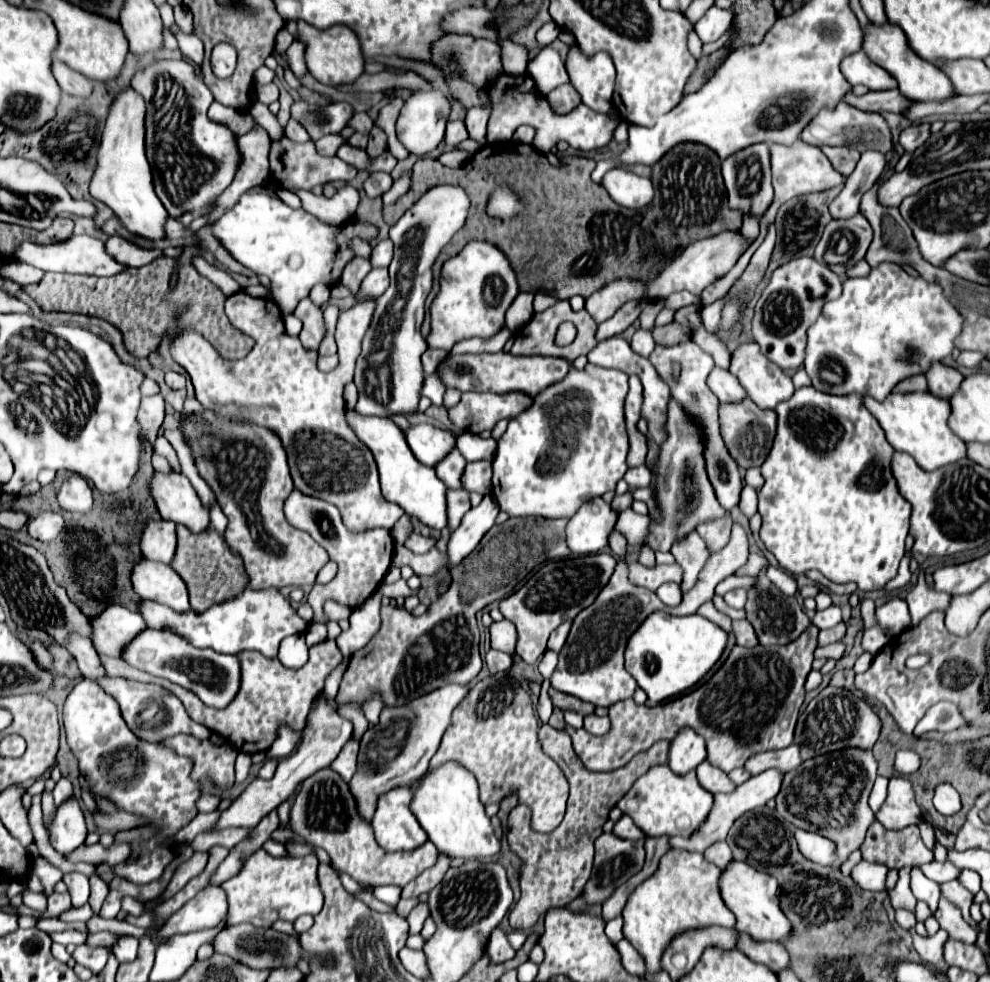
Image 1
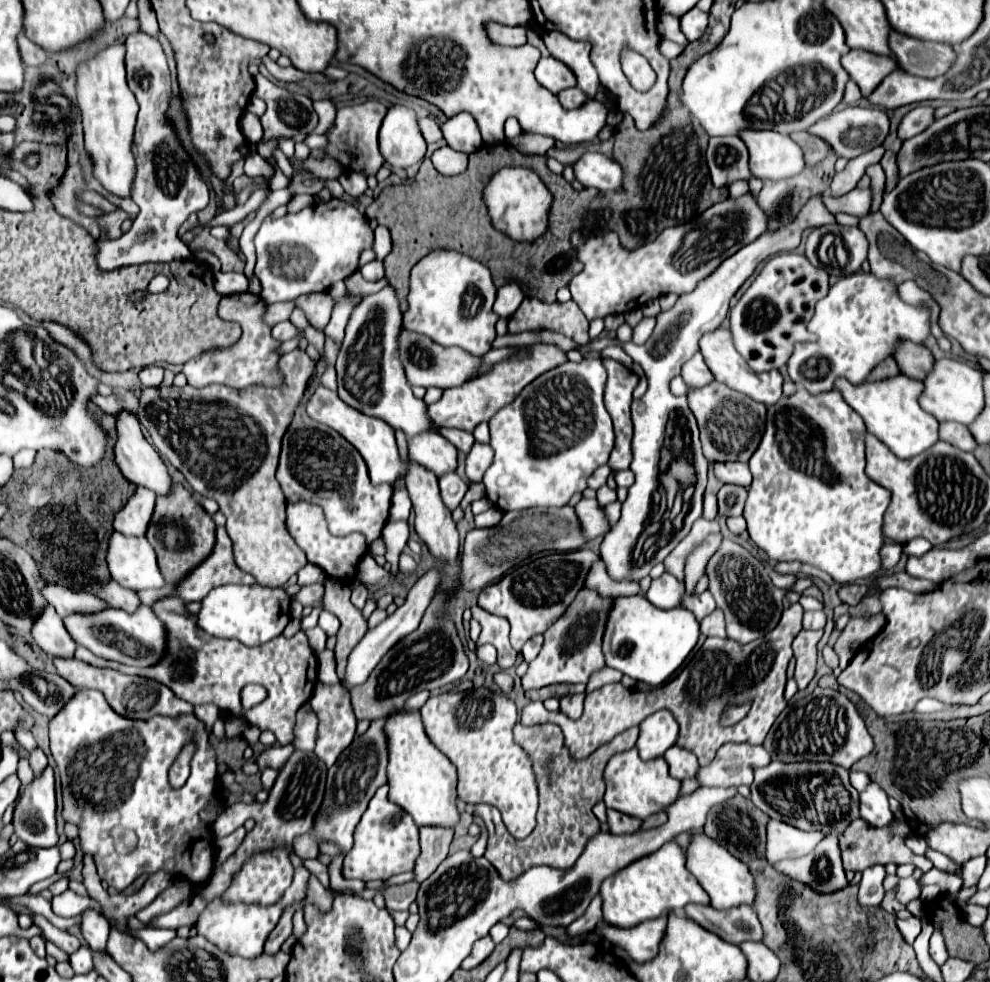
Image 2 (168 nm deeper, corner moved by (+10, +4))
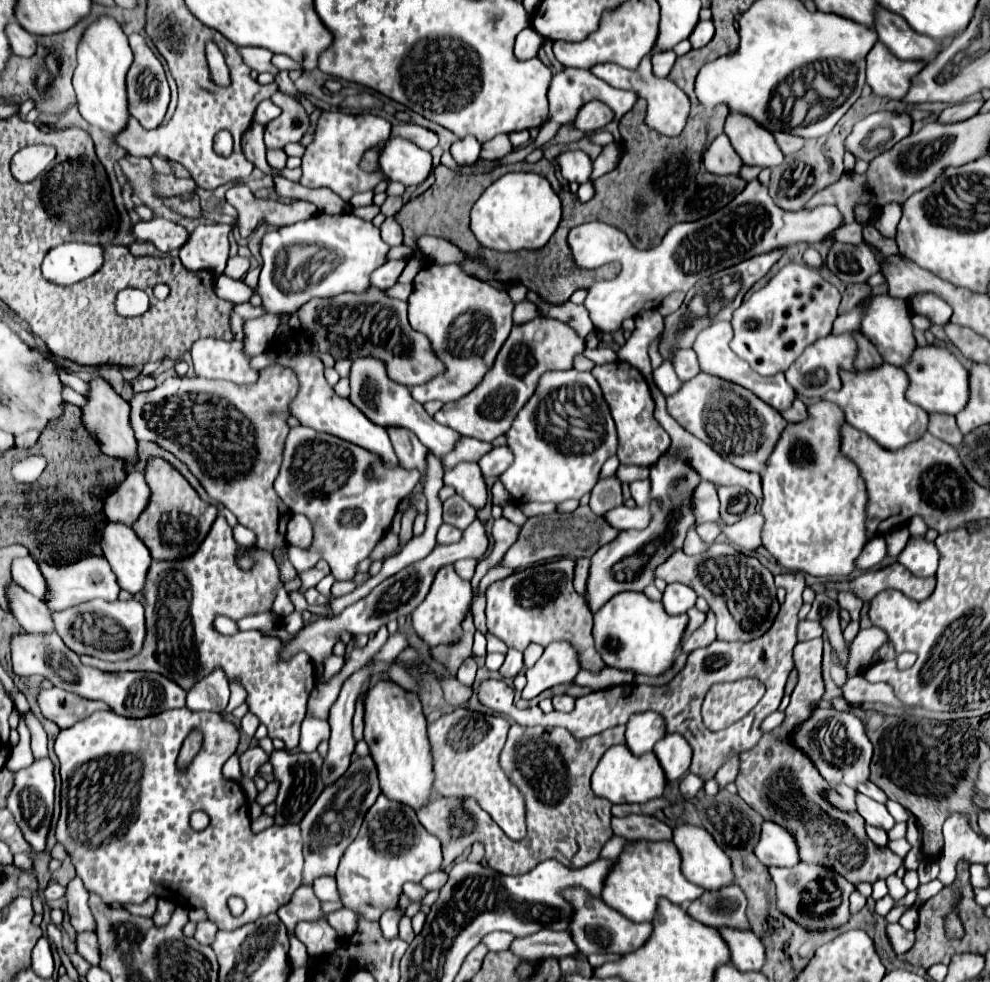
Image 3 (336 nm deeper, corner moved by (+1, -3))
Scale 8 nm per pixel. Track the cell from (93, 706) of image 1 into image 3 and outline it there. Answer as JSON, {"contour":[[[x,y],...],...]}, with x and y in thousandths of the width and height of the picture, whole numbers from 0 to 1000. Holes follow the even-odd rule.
{"contour":[[[183,721],[183,723],[171,723],[171,725],[163,725],[159,729],[151,729],[151,731],[142,731],[142,733],[136,733],[136,731],[124,731],[124,729],[118,729],[116,725],[112,723],[98,723],[94,725],[92,729],[88,729],[86,733],[74,737],[72,741],[66,741],[60,745],[58,754],[56,754],[56,768],[60,772],[60,778],[62,778],[62,833],[58,837],[58,845],[56,845],[56,851],[58,851],[58,857],[62,857],[66,864],[68,864],[68,870],[72,872],[76,884],[78,884],[78,892],[84,896],[86,904],[90,908],[98,908],[106,921],[126,921],[126,919],[132,919],[132,921],[142,921],[146,919],[151,912],[159,912],[159,914],[167,914],[167,916],[173,916],[173,919],[179,919],[181,923],[189,923],[189,925],[205,925],[211,933],[213,939],[217,939],[223,947],[237,947],[241,945],[243,941],[249,941],[249,939],[258,939],[270,931],[276,931],[280,929],[284,923],[292,921],[294,919],[294,912],[296,908],[306,900],[306,855],[304,855],[304,849],[302,849],[302,841],[274,841],[262,849],[256,849],[254,843],[252,843],[252,823],[249,823],[249,811],[245,807],[245,802],[239,798],[239,804],[235,802],[237,798],[227,794],[223,790],[223,782],[225,778],[229,776],[231,770],[237,768],[237,762],[241,758],[241,743],[237,741],[237,737],[229,735],[227,731],[223,731],[221,727],[217,725],[193,725],[191,721]],[[195,741],[201,741],[205,747],[207,747],[207,768],[201,768],[201,776],[207,774],[207,782],[199,782],[195,786],[181,786],[179,784],[179,770],[181,770],[181,764],[185,760],[185,754],[187,749],[195,743]],[[199,825],[205,825],[213,831],[213,841],[209,841],[207,845],[199,847],[193,843],[191,839],[191,833],[195,827]],[[233,912],[243,912],[249,921],[247,929],[243,933],[235,933],[229,925],[229,916]]]}

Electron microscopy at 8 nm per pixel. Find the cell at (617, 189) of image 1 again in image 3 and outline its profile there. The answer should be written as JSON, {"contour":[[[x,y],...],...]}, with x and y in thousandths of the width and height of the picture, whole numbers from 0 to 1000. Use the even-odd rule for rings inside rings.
{"contour":[[[569,155],[565,159],[565,169],[567,169],[567,177],[575,183],[575,185],[597,185],[597,175],[599,175],[599,163],[587,155]]]}

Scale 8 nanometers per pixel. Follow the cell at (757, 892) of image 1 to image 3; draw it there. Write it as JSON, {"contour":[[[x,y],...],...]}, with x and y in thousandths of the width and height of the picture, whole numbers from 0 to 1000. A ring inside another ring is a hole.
{"contour":[[[686,839],[680,845],[680,859],[686,864],[690,880],[688,886],[694,892],[694,896],[698,896],[700,900],[710,902],[712,906],[728,906],[740,900],[740,882],[736,872],[732,870],[732,866],[728,862],[722,859],[720,851],[716,851],[716,847],[712,847],[710,843],[698,841],[698,839]]]}

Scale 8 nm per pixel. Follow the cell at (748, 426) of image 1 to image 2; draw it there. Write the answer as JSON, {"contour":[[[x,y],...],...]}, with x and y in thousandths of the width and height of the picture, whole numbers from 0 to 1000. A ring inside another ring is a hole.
{"contour":[[[723,388],[711,392],[709,396],[695,396],[693,404],[705,429],[711,465],[715,465],[715,469],[756,471],[756,467],[760,465],[772,443],[774,412],[760,408],[758,404],[752,404],[749,400],[743,400],[735,396],[731,390],[723,390]]]}

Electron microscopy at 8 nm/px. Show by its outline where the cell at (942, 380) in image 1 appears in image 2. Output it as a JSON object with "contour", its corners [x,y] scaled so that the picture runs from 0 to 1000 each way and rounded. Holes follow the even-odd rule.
{"contour":[[[909,347],[909,355],[905,355],[903,366],[909,372],[909,380],[923,386],[933,386],[943,370],[941,359],[933,351],[923,351],[921,347]]]}

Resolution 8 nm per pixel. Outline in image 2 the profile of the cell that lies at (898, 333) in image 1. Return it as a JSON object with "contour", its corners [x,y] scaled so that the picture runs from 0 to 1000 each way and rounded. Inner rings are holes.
{"contour":[[[863,278],[838,292],[838,298],[824,311],[816,337],[824,339],[824,347],[804,351],[796,366],[796,382],[804,392],[824,402],[838,398],[846,384],[863,392],[871,390],[883,372],[903,362],[903,353],[911,345],[931,349],[939,341],[939,321],[909,307],[901,288],[885,284],[881,278]]]}

